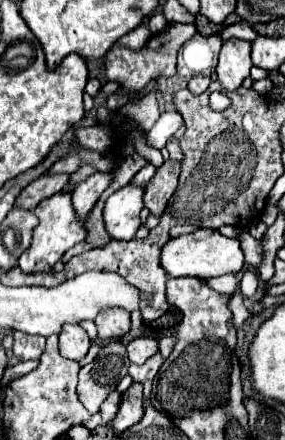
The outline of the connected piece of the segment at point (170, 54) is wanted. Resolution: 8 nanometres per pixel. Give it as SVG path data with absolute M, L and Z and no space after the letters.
M170 24L164 32L152 34L152 38L146 42L144 48L132 50L128 46L112 46L112 50L106 54L106 78L118 82L126 92L142 92L148 82L160 78L160 76L174 76L176 74L176 52L178 48L190 40L196 34L194 24Z

